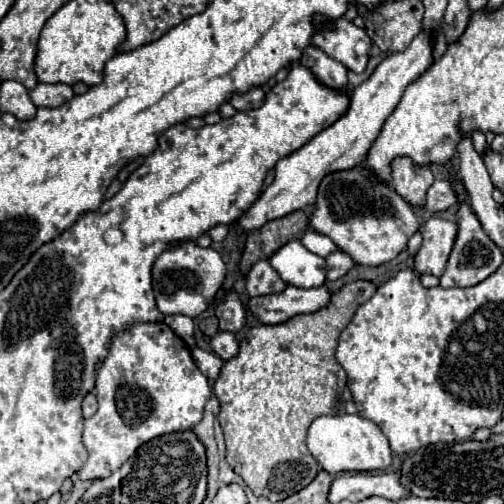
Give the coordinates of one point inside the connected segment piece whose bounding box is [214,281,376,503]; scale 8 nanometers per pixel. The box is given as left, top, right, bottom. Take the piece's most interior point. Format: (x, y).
(284, 376)

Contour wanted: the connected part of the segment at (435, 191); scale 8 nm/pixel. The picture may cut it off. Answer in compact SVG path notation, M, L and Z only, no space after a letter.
M434 181L432 187L428 189L428 195L426 195L426 209L432 211L432 213L442 213L446 209L450 209L452 205L458 203L458 195L456 195L456 189L452 187L450 181Z

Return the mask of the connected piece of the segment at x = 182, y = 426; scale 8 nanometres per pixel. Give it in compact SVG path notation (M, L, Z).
M136 323L128 329L118 331L96 375L98 411L94 417L84 421L82 443L88 449L88 459L78 473L84 479L108 477L124 461L128 461L140 445L148 443L150 439L166 433L194 429L202 419L202 411L210 395L212 391L208 379L198 371L196 363L192 361L188 345L166 323Z

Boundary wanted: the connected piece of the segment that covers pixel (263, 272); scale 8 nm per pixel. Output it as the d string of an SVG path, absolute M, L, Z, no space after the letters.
M258 261L252 271L246 275L246 289L250 297L262 297L262 295L274 295L278 291L286 289L286 283L280 279L278 271L270 267L268 261Z

